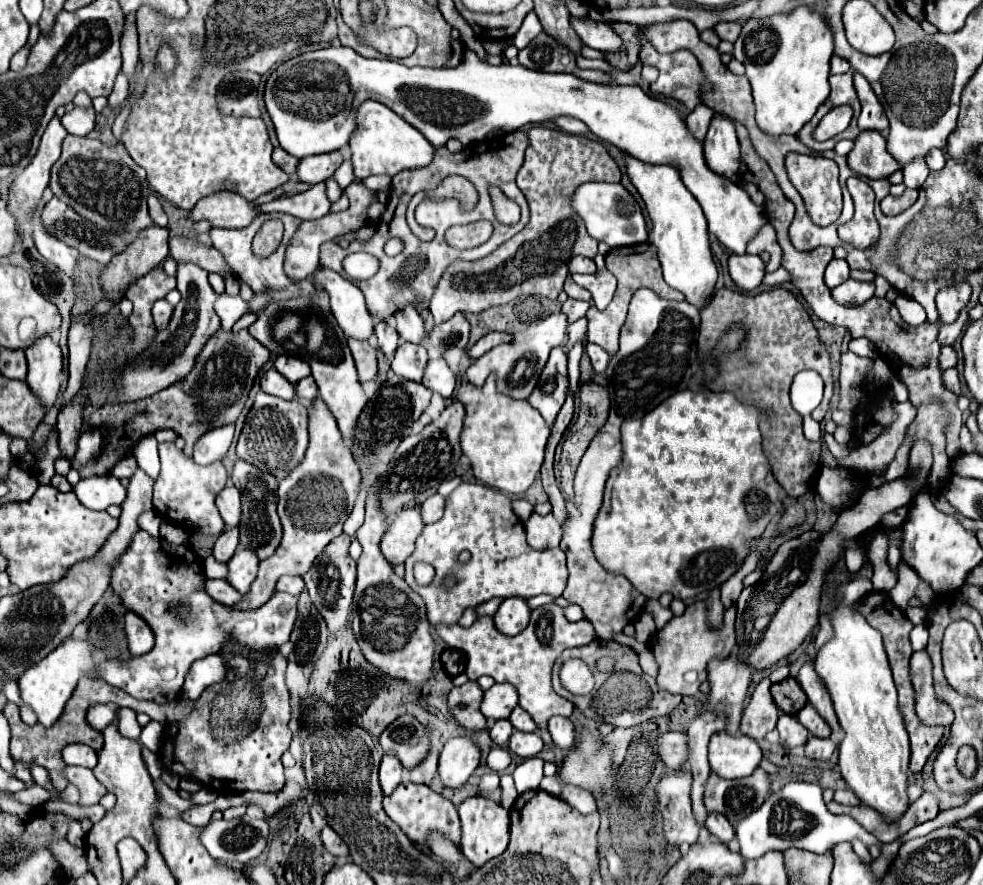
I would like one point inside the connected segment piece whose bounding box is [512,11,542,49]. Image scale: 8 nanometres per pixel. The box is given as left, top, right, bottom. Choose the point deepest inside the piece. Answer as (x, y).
(530, 28)

